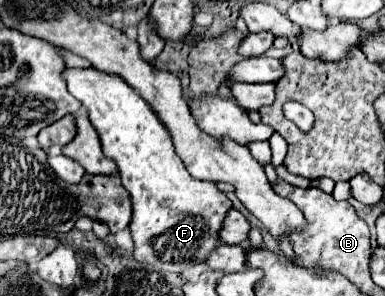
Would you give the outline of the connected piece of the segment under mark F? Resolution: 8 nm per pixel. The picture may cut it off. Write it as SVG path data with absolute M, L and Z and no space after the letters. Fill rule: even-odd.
M67 68L63 74L67 90L87 108L105 156L117 162L123 176L121 182L131 194L133 220L129 230L135 244L135 260L167 272L183 272L191 262L201 264L221 244L217 232L231 210L231 200L217 190L215 182L195 180L187 172L175 154L167 128L127 82L95 68Z

